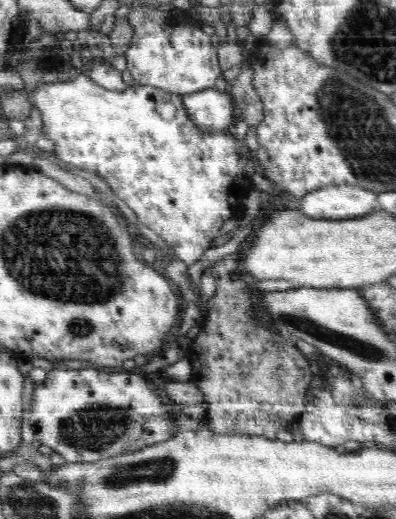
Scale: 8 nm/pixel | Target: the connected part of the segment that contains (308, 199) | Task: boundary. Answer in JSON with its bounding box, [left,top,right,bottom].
[296,185,376,219]

